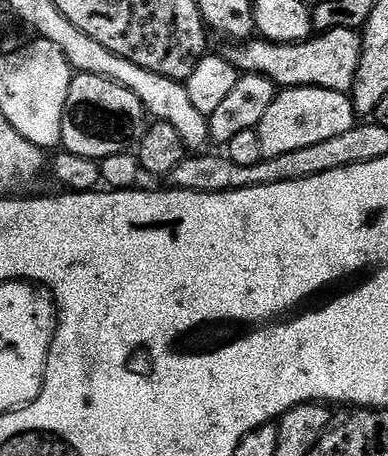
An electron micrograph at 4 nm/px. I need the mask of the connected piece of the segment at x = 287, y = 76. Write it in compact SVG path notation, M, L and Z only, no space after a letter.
M351 29L323 31L302 43L272 43L269 39L254 37L230 42L226 47L229 48L224 48L224 57L237 67L238 72L265 75L281 89L318 87L349 95L355 85L355 73L359 73L361 37L357 31Z

